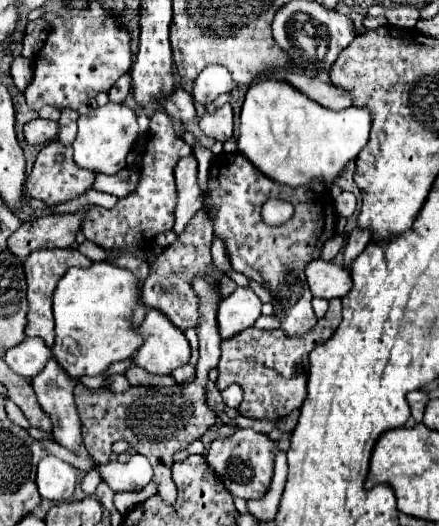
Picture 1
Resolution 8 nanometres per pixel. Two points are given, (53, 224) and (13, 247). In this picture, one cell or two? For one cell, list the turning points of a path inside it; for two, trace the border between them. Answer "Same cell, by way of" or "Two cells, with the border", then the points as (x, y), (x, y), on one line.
Same cell, by way of (22, 241)

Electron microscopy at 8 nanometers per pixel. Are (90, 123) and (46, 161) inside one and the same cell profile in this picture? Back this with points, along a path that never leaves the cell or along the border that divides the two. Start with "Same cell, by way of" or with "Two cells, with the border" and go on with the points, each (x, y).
Two cells, with the border (71, 146), (74, 163), (76, 163), (76, 165), (78, 165), (78, 167), (81, 167), (83, 170), (92, 171), (92, 173), (95, 174)

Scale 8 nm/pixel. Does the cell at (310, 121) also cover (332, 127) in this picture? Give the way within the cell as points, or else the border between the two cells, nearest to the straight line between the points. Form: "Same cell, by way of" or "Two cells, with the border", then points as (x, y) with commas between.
Same cell, by way of (321, 120)

